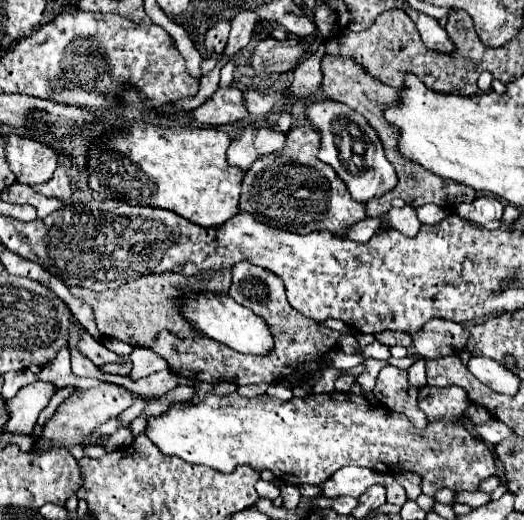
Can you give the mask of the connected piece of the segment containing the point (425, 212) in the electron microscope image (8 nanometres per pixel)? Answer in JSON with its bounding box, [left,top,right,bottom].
[417,205,447,223]

